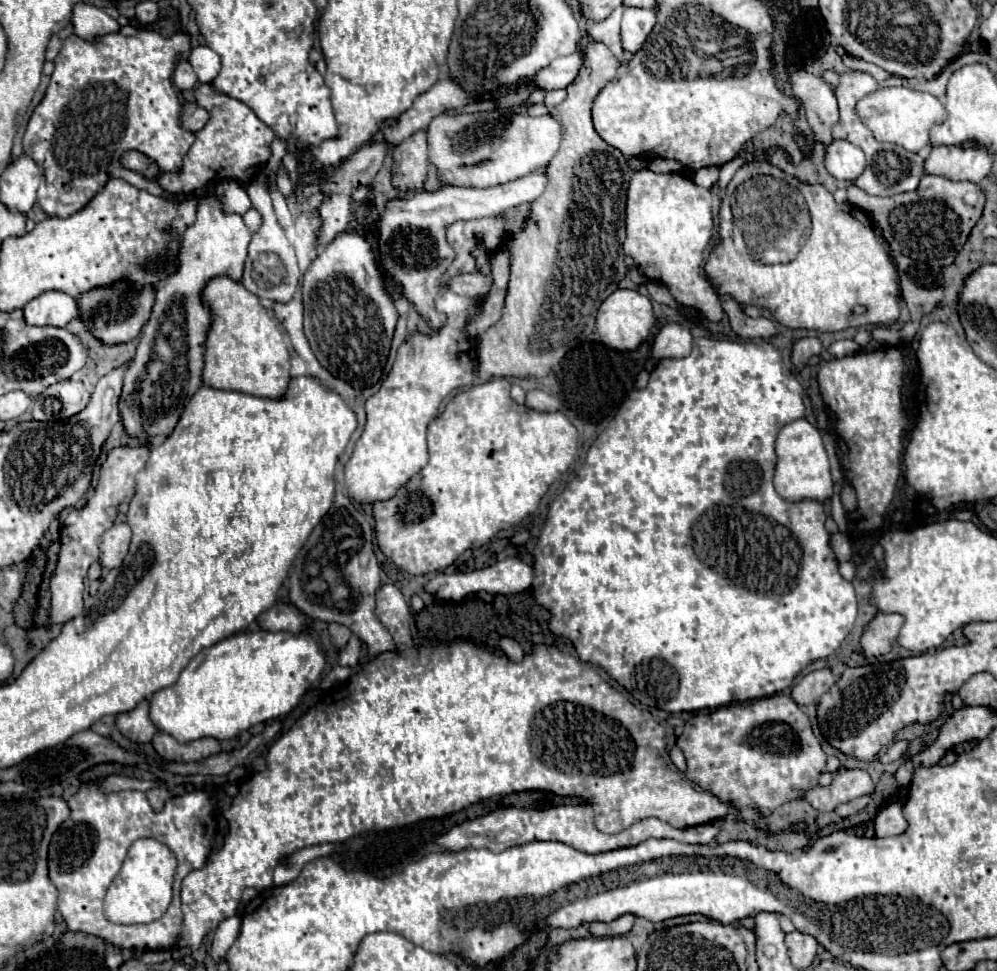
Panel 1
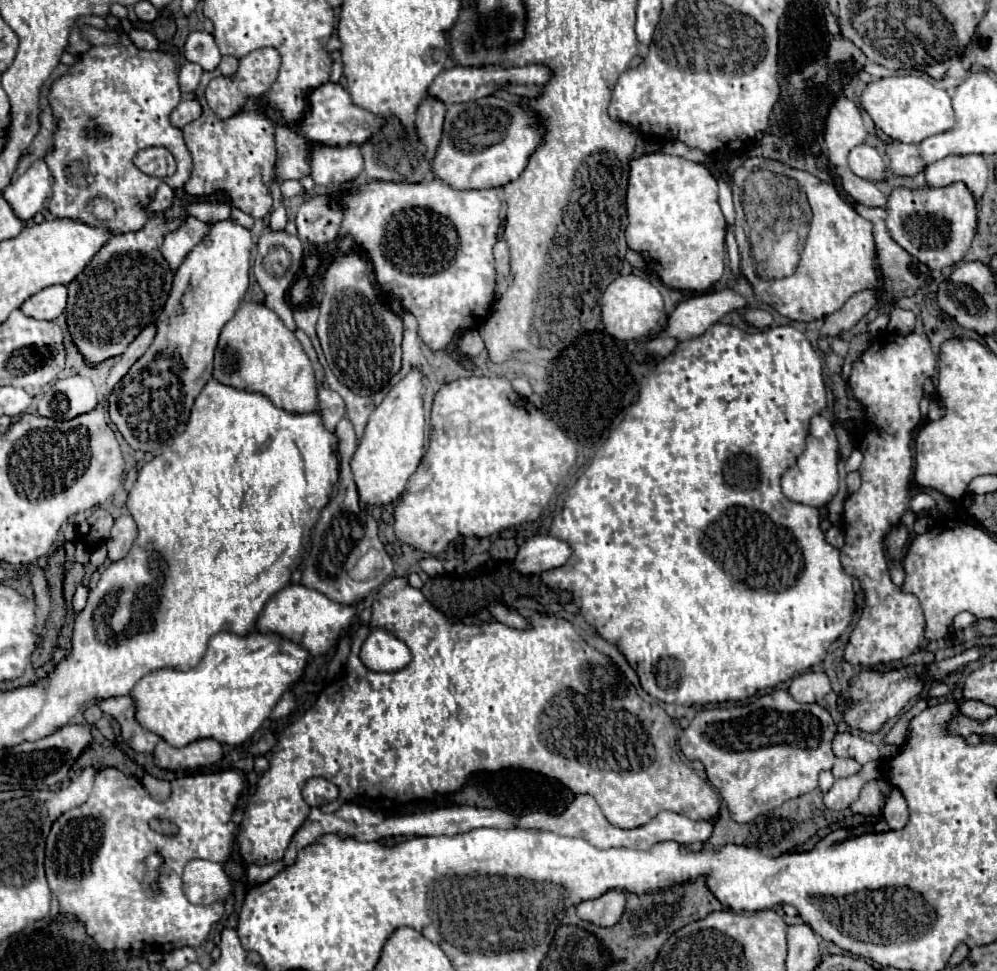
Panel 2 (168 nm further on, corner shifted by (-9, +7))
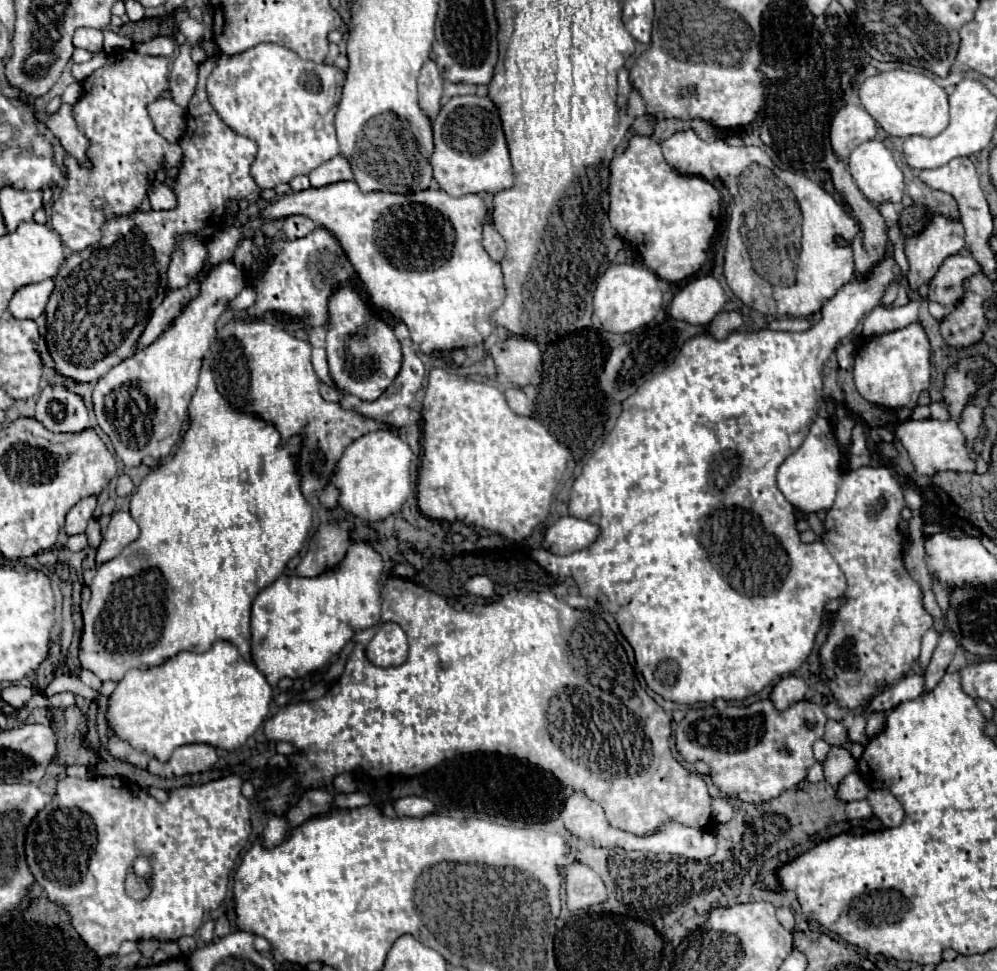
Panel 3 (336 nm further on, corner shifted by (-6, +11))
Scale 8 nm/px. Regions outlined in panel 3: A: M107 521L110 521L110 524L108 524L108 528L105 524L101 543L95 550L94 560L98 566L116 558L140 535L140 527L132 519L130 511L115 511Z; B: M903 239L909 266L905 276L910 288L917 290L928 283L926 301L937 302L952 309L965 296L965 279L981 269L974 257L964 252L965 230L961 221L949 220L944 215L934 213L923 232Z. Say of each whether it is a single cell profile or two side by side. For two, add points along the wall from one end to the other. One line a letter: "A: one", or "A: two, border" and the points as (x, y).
A: one
B: two, border (963, 252), (950, 255), (939, 266), (928, 283)

